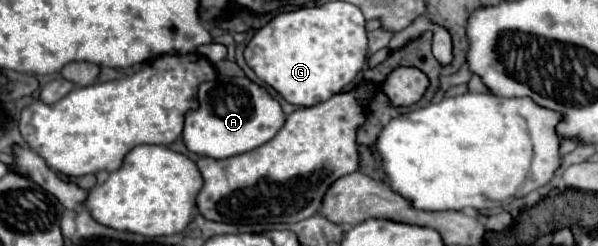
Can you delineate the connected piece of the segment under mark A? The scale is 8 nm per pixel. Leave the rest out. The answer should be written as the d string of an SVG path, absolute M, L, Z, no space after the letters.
M219 77L205 81L197 91L197 109L185 113L181 139L187 151L211 159L227 159L261 147L285 123L281 105L257 83L247 77Z

